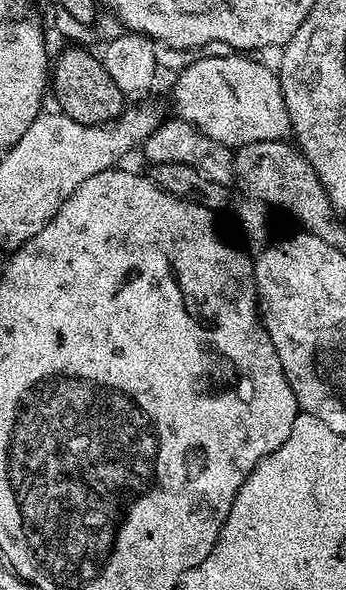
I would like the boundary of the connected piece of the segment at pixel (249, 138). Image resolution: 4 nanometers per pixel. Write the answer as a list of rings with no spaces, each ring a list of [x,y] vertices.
[[[199,56],[173,78],[175,114],[227,147],[287,140],[292,133],[291,121],[279,75],[250,57]]]

